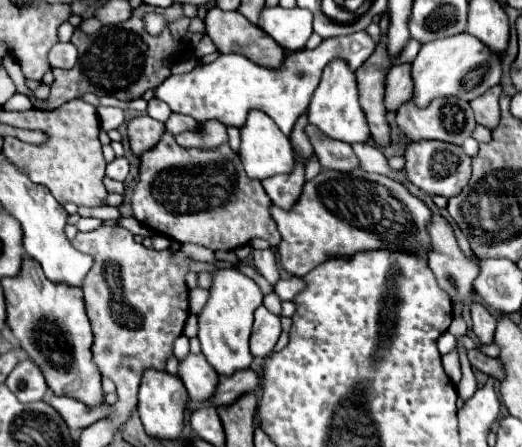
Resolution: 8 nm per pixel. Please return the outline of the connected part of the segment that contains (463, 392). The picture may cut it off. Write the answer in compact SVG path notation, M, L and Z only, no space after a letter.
M459 348L459 358L461 358L461 370L463 370L463 378L461 382L457 384L457 392L463 400L471 398L473 392L477 390L477 380L473 376L473 370L471 370L471 364L467 360L467 354L465 354L465 348Z

